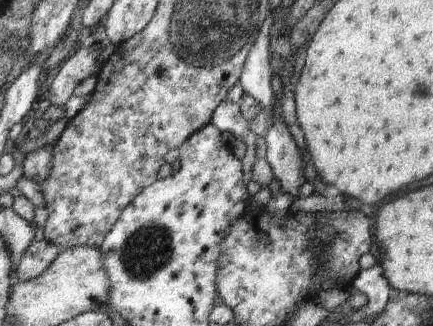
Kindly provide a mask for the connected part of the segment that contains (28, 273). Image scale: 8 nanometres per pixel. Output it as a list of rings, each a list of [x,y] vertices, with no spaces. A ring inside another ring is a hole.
[[[32,241],[24,251],[20,262],[16,266],[16,276],[20,281],[31,281],[41,275],[61,250],[50,241]]]

